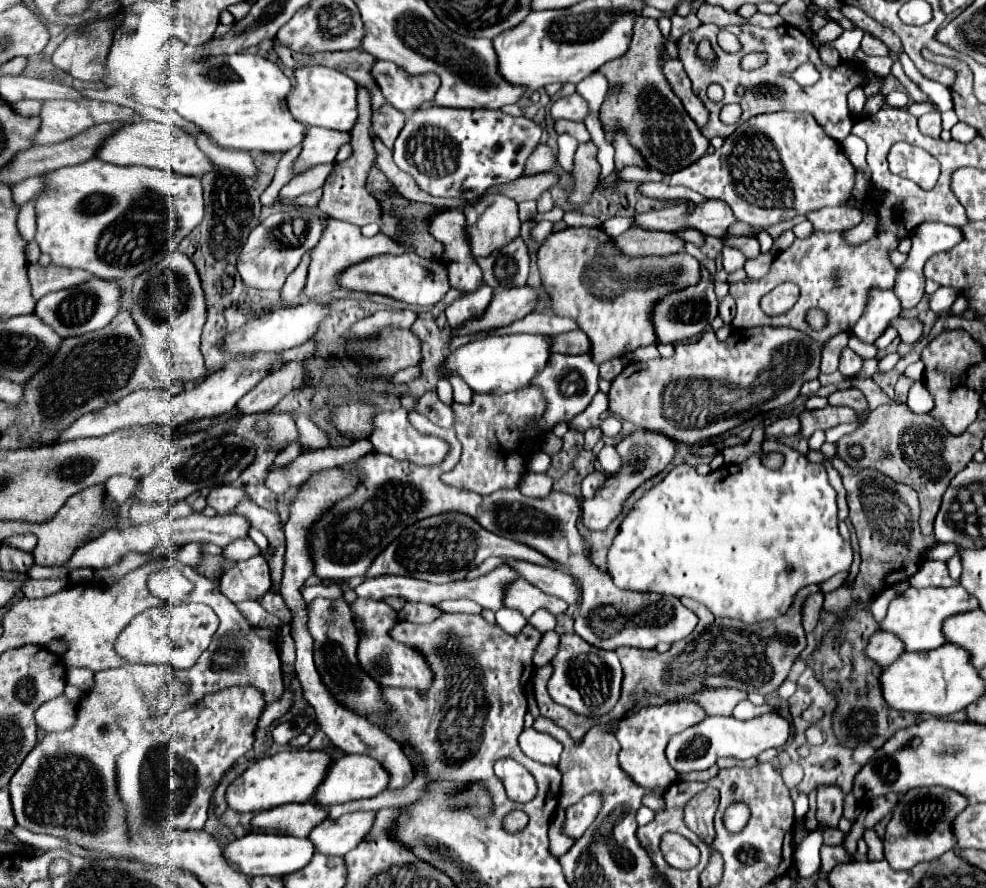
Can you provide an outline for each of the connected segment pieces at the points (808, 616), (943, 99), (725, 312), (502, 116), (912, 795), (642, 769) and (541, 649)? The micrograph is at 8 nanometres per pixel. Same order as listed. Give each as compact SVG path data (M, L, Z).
M812 593L812 595L806 597L806 601L802 605L802 627L806 631L812 631L816 627L822 603L824 603L824 595L822 593Z
M906 53L900 55L900 61L902 61L902 67L904 67L904 73L922 89L922 93L926 93L936 105L940 111L948 111L952 109L952 97L950 97L950 89L938 81L932 81L928 77L924 77L916 67L914 63L910 61L910 57Z
M726 295L722 301L720 301L720 317L724 319L724 323L732 323L734 319L734 313L736 313L736 307L734 307L734 299L730 295Z
M436 107L418 109L408 119L404 129L400 131L394 145L394 163L410 173L420 189L434 197L456 197L456 199L476 199L488 187L502 185L506 179L518 179L524 175L526 159L532 153L534 145L540 143L542 129L528 117L512 117L502 111L486 111L486 109L452 109L452 107Z
M918 787L916 791L908 791L904 799L896 805L892 821L886 827L884 843L884 859L896 871L912 869L916 863L934 861L946 851L956 847L952 839L952 819L966 807L966 799L956 795L956 791L948 791L944 787Z
M680 701L680 703L666 703L666 705L658 705L658 707L646 707L644 711L632 715L632 717L624 717L618 721L614 737L618 739L618 743L622 745L620 753L618 753L618 763L620 769L640 787L646 789L664 789L670 783L676 781L676 771L670 767L664 749L668 739L674 733L684 731L686 727L696 725L700 719L704 719L704 709L698 707L698 703L690 703L690 701Z
M548 631L542 635L540 643L536 645L536 651L534 651L534 657L532 657L532 663L534 667L540 667L540 665L548 665L552 655L556 653L556 647L558 647L558 633L554 631Z

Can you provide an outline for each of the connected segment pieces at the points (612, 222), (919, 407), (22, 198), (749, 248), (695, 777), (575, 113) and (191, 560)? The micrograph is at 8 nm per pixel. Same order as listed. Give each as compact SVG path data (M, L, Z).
M612 217L608 221L602 223L602 231L608 235L608 237L616 237L620 233L624 233L628 227L632 225L632 219L630 217Z
M918 381L910 389L906 405L912 413L928 413L932 409L932 395L928 395L928 389Z
M30 177L26 181L20 181L18 185L12 187L12 197L14 197L14 203L18 207L22 207L24 203L28 203L38 191L42 189L42 177Z
M726 237L722 239L722 244L740 249L748 259L750 259L750 257L758 257L758 255L760 255L760 243L756 237Z
M714 765L710 769L706 769L706 771L692 771L688 775L682 775L682 779L684 781L708 781L708 779L716 777L716 773L718 773L718 767Z
M574 93L570 97L562 97L558 99L552 109L550 115L554 119L572 119L572 121L584 121L584 117L588 115L588 103L582 99L582 95Z
M188 543L184 545L178 553L176 553L176 559L184 565L196 565L198 559L200 559L200 545L198 543Z

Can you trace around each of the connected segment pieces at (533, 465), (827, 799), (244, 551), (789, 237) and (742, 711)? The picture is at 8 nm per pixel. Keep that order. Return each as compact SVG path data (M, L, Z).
M542 451L530 455L530 459L528 459L528 471L534 471L534 473L548 471L548 465L550 465L550 457Z
M820 787L816 811L818 823L828 829L836 829L838 821L842 819L842 805L844 805L842 791L836 791L836 787Z
M240 537L240 539L234 539L230 541L224 549L222 549L224 557L228 559L236 559L236 561L246 561L254 555L260 553L260 547L250 539L250 537Z
M784 231L778 239L774 239L774 245L772 245L772 249L768 251L770 255L776 255L776 253L780 253L780 251L784 251L784 249L788 249L790 247L790 243L794 241L796 237L794 237L794 233L792 231Z
M742 701L742 703L738 703L734 707L732 715L738 717L738 719L752 719L752 717L768 713L768 711L770 711L768 705L756 706L750 703L750 701Z

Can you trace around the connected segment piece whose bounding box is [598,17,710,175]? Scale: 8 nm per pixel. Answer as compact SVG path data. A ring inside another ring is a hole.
M638 17L634 21L634 35L628 51L598 69L608 79L608 85L616 89L606 95L600 121L610 143L616 137L616 131L624 131L634 149L646 163L650 163L648 167L672 175L698 161L706 153L710 141L684 111L680 99L672 93L660 71L660 47L664 41L666 39L658 29L658 19Z

